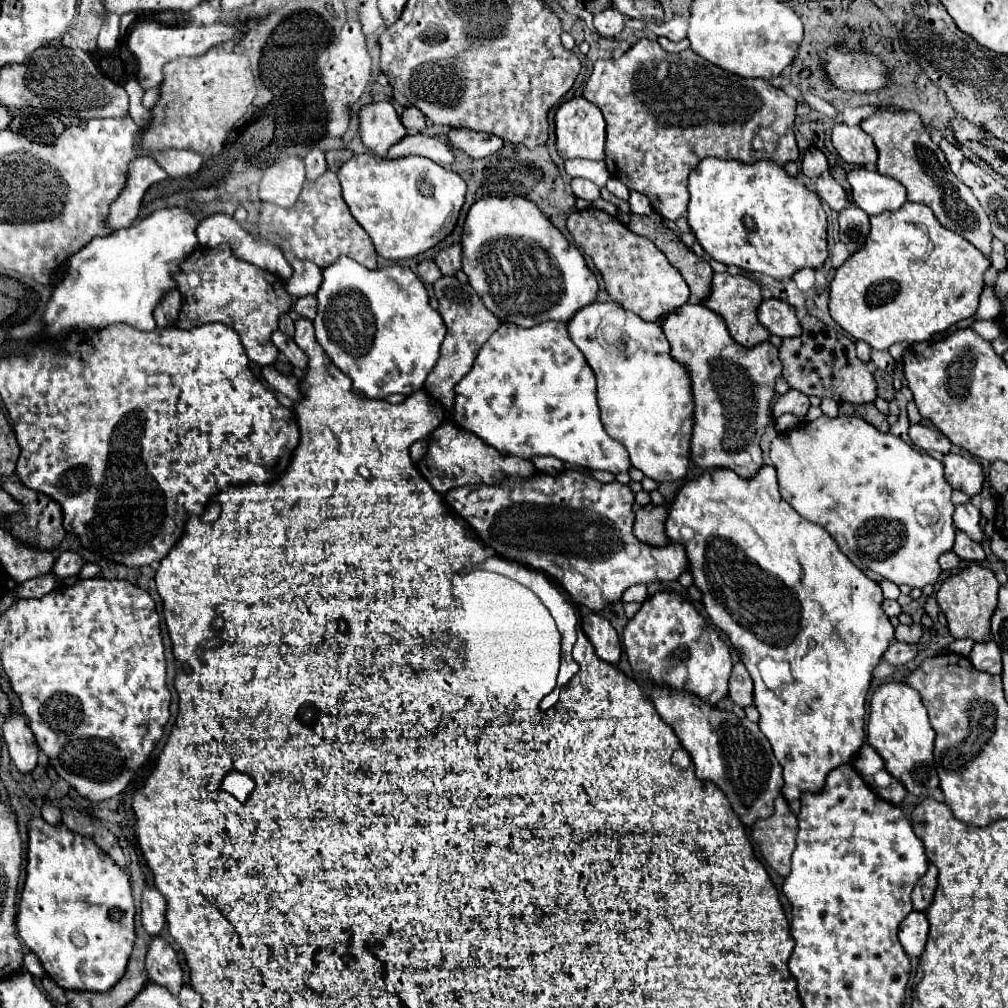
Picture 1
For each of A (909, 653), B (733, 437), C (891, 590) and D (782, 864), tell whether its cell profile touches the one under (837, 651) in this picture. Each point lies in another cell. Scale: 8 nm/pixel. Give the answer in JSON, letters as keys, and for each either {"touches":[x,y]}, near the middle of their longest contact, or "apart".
{"A":{"touches":[885,649]},"B":{"touches":[734,471]},"C":{"touches":[881,591]},"D":{"touches":[784,798]}}

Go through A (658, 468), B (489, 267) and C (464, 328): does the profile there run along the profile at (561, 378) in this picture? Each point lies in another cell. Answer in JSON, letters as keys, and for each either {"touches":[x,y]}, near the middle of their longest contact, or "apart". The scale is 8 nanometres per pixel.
{"A":{"touches":[596,395]},"B":{"touches":[533,326]},"C":{"touches":[470,370]}}

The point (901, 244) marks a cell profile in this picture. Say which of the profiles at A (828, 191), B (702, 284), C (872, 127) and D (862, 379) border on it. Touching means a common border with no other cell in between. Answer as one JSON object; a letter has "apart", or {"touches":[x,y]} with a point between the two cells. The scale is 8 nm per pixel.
{"A":"apart","B":"apart","C":{"touches":[949,228]},"D":{"touches":[849,335]}}

